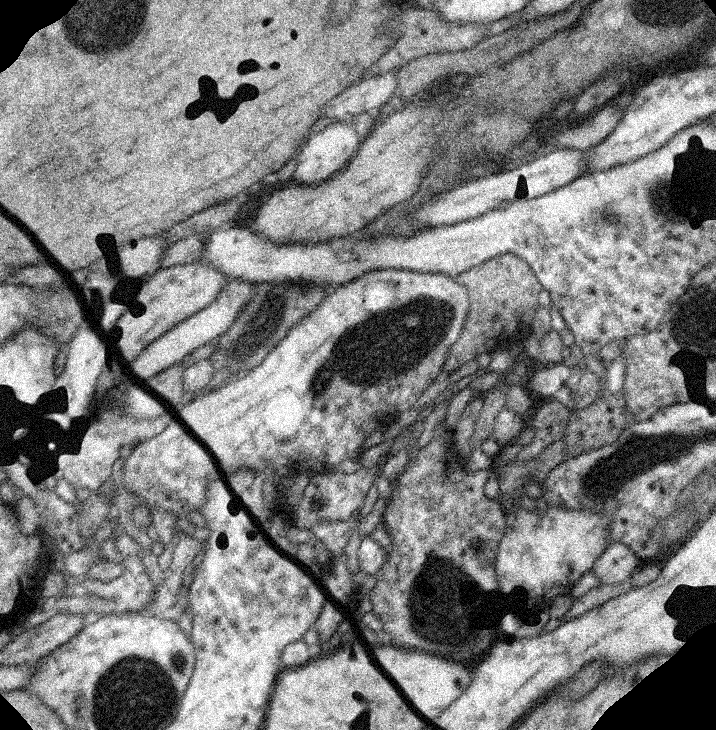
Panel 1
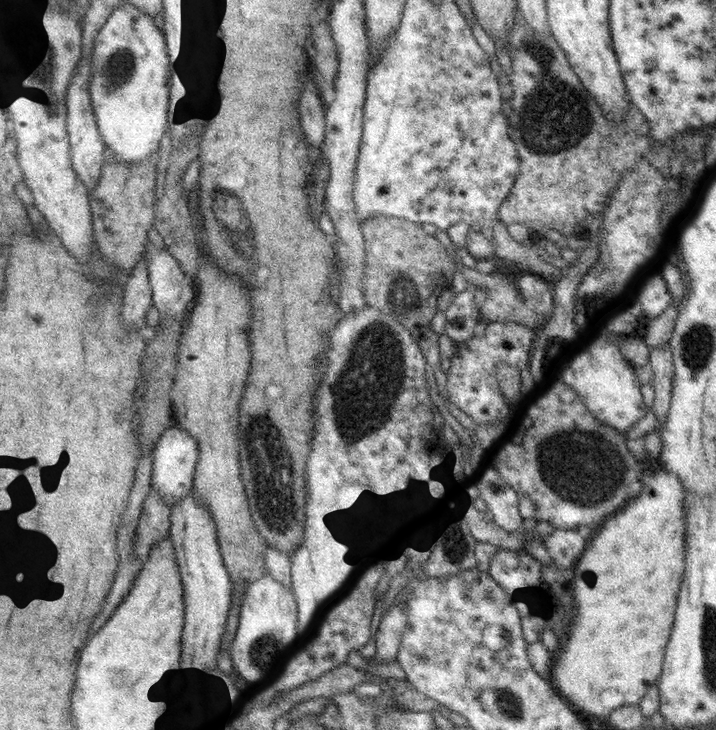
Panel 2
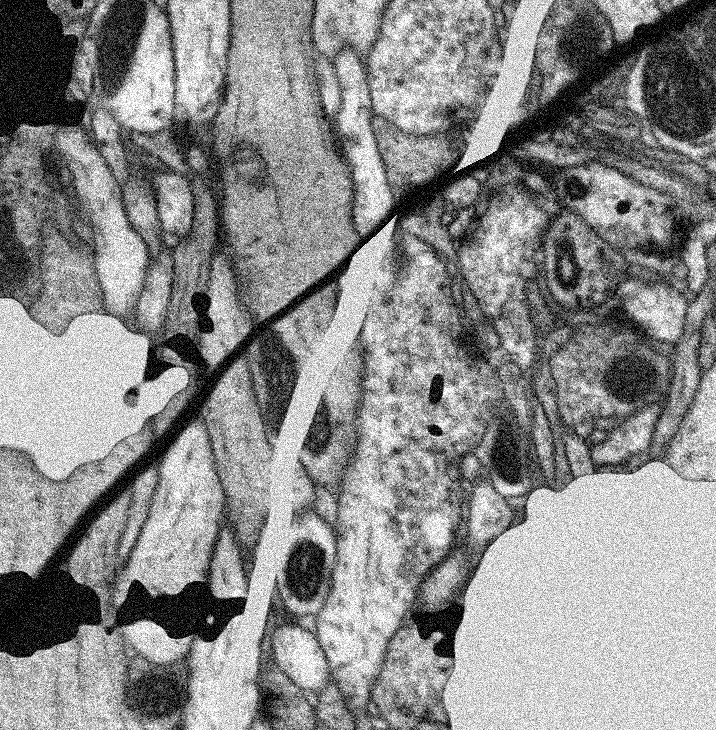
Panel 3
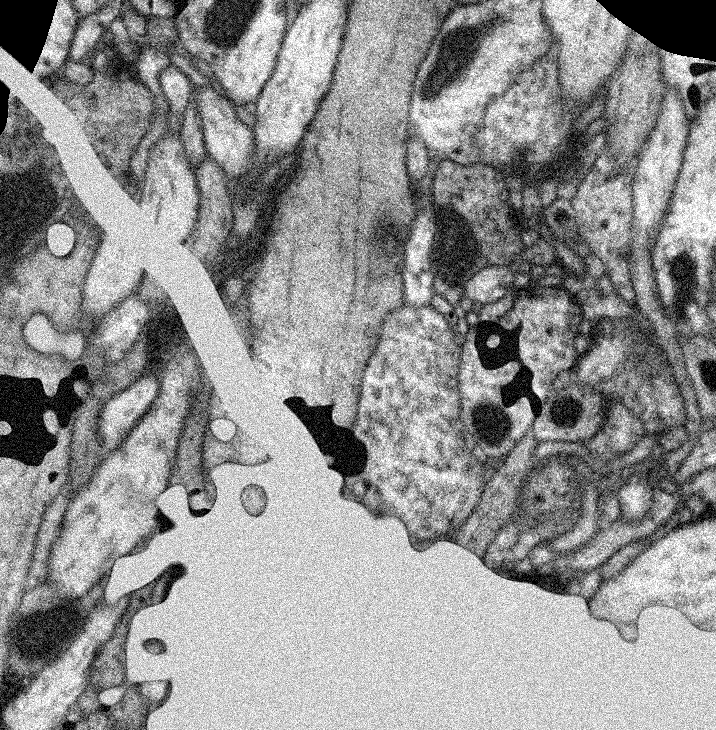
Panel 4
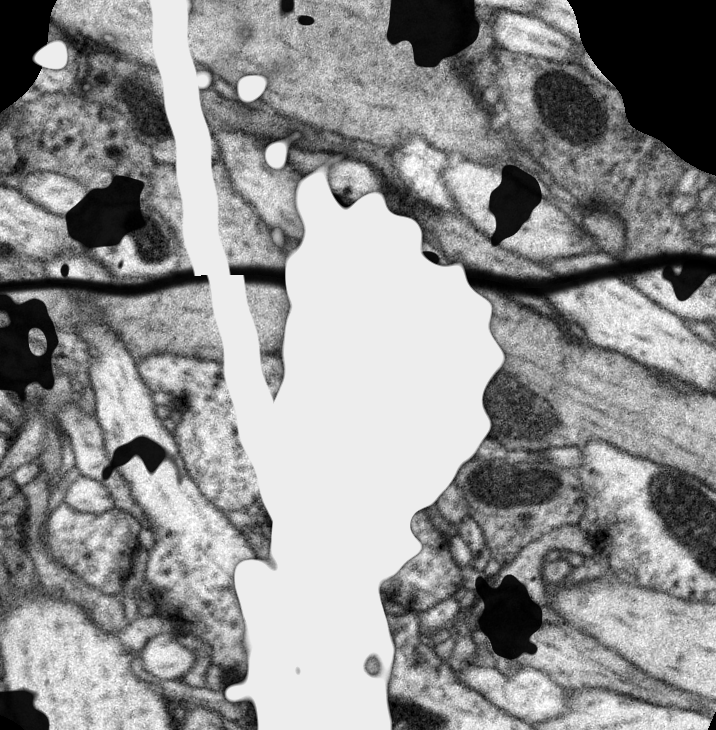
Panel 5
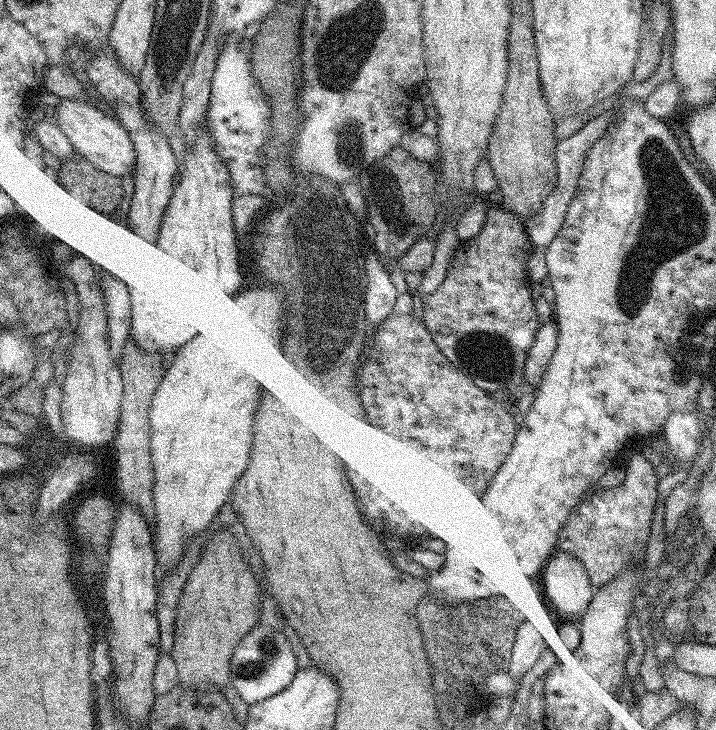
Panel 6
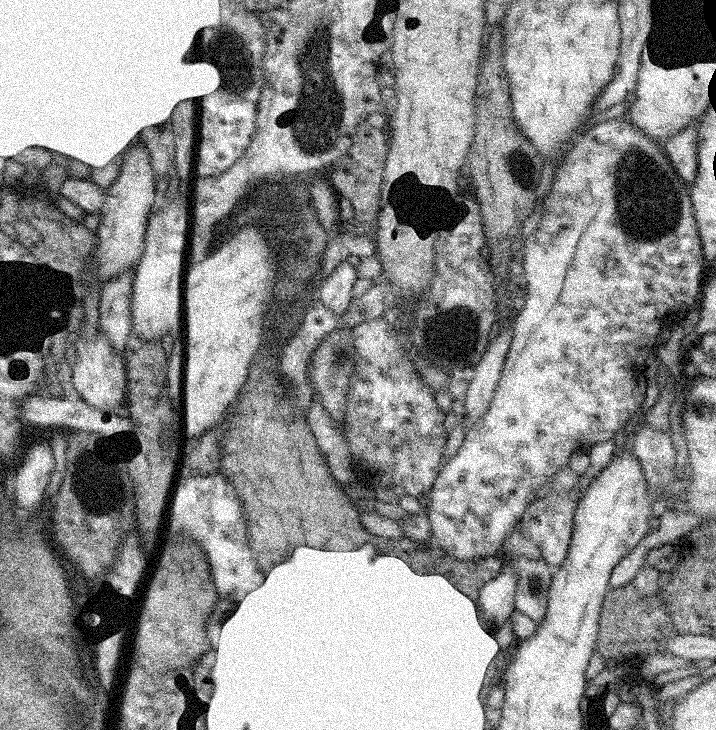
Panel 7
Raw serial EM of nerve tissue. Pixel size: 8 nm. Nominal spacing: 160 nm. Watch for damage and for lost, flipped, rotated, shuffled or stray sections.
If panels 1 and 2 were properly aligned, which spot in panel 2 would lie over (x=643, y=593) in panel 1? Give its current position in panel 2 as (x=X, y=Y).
(x=689, y=303)

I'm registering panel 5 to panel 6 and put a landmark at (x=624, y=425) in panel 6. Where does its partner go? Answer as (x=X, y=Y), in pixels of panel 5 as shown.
(x=179, y=606)

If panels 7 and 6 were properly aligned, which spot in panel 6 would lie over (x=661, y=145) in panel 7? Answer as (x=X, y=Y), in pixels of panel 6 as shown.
(x=684, y=155)

